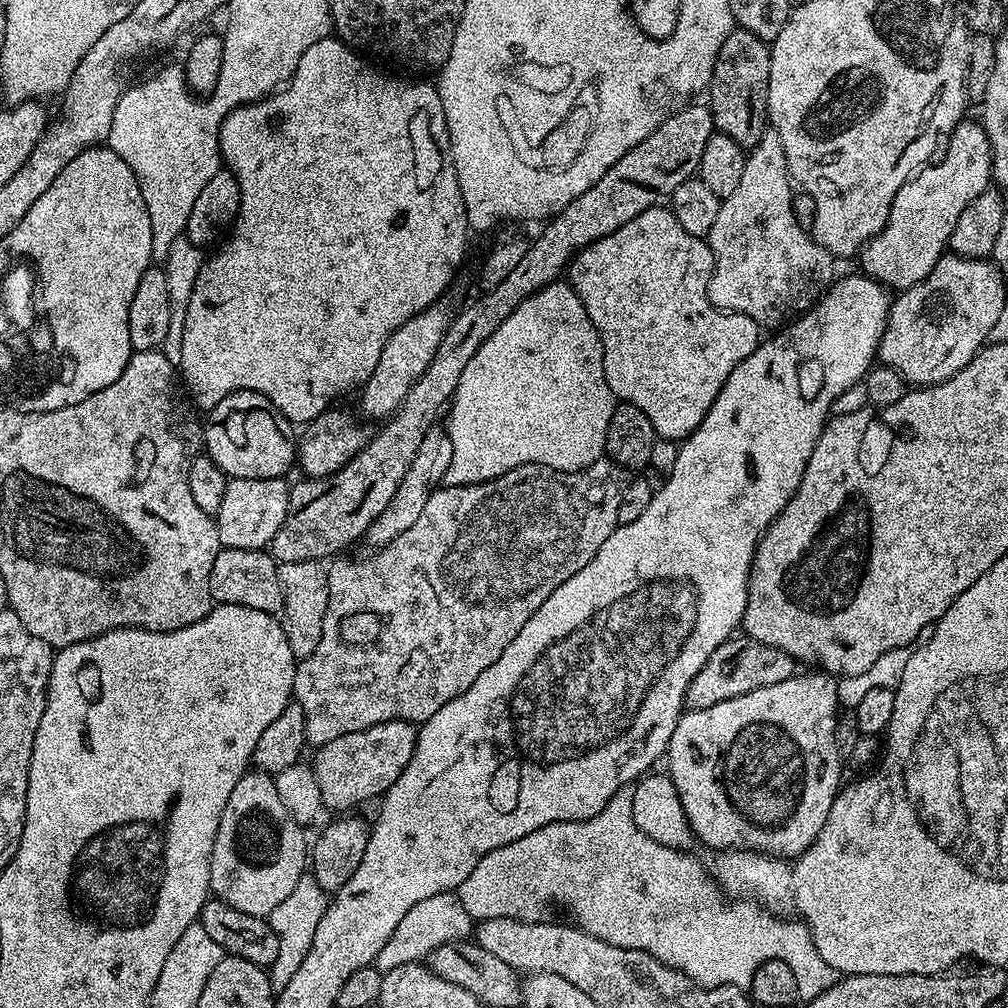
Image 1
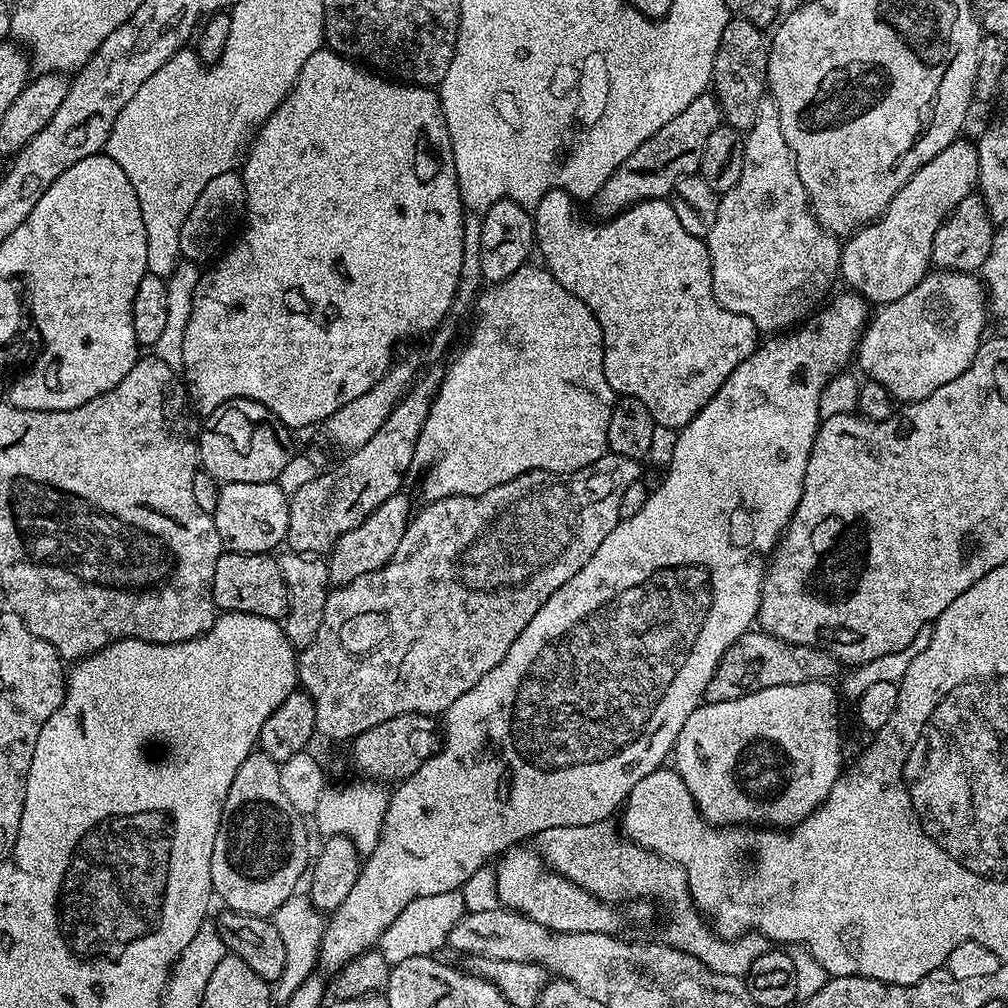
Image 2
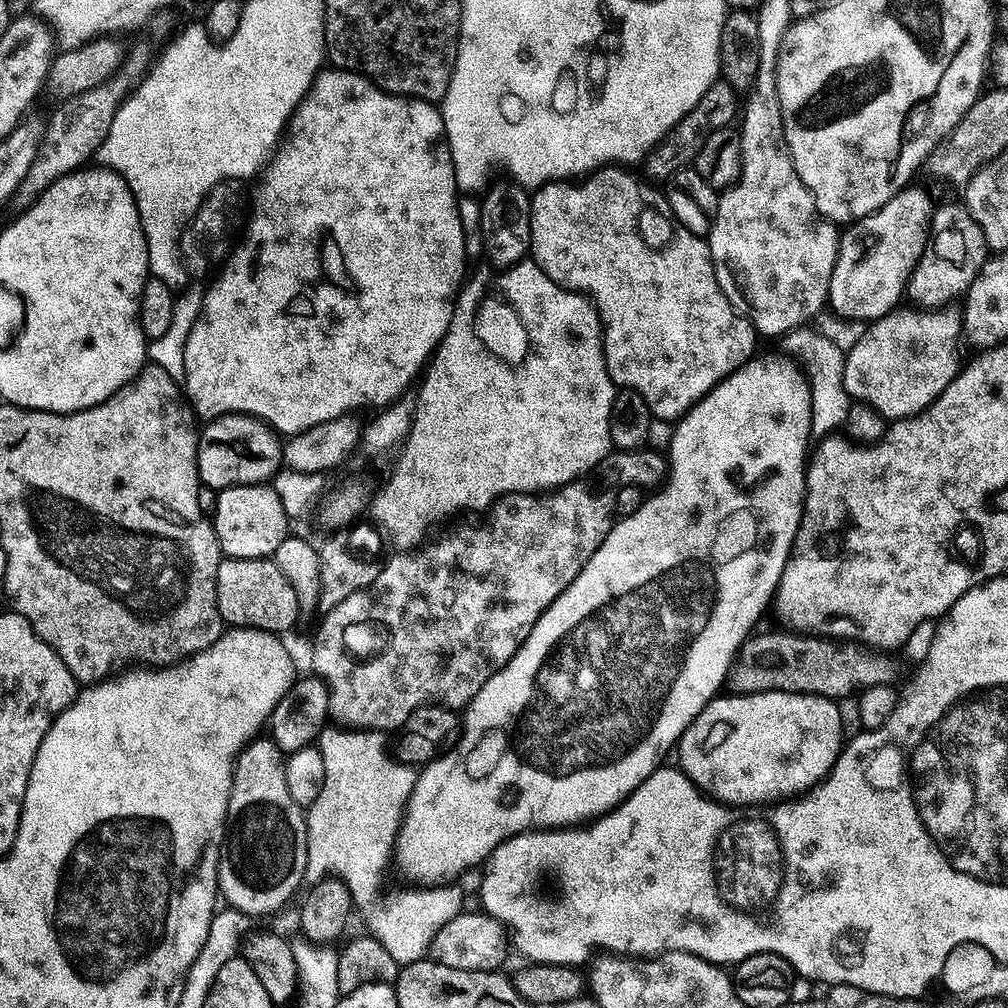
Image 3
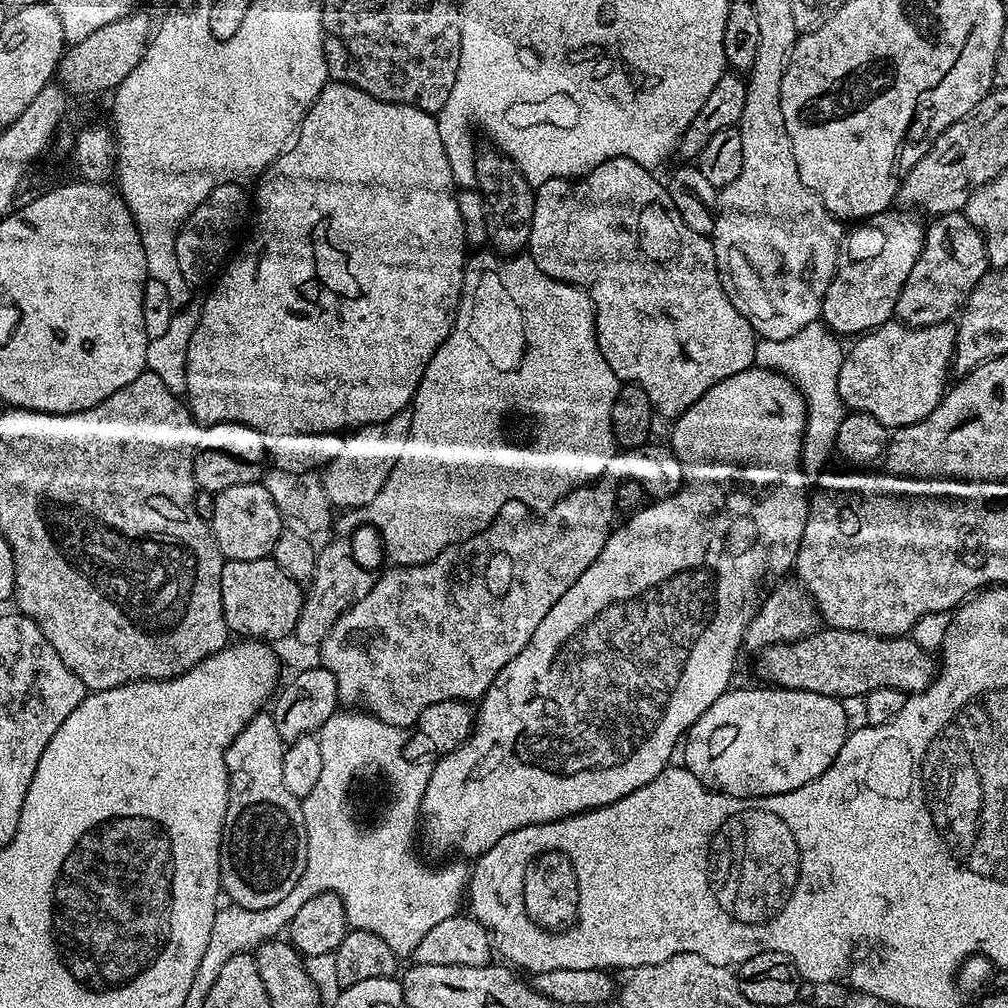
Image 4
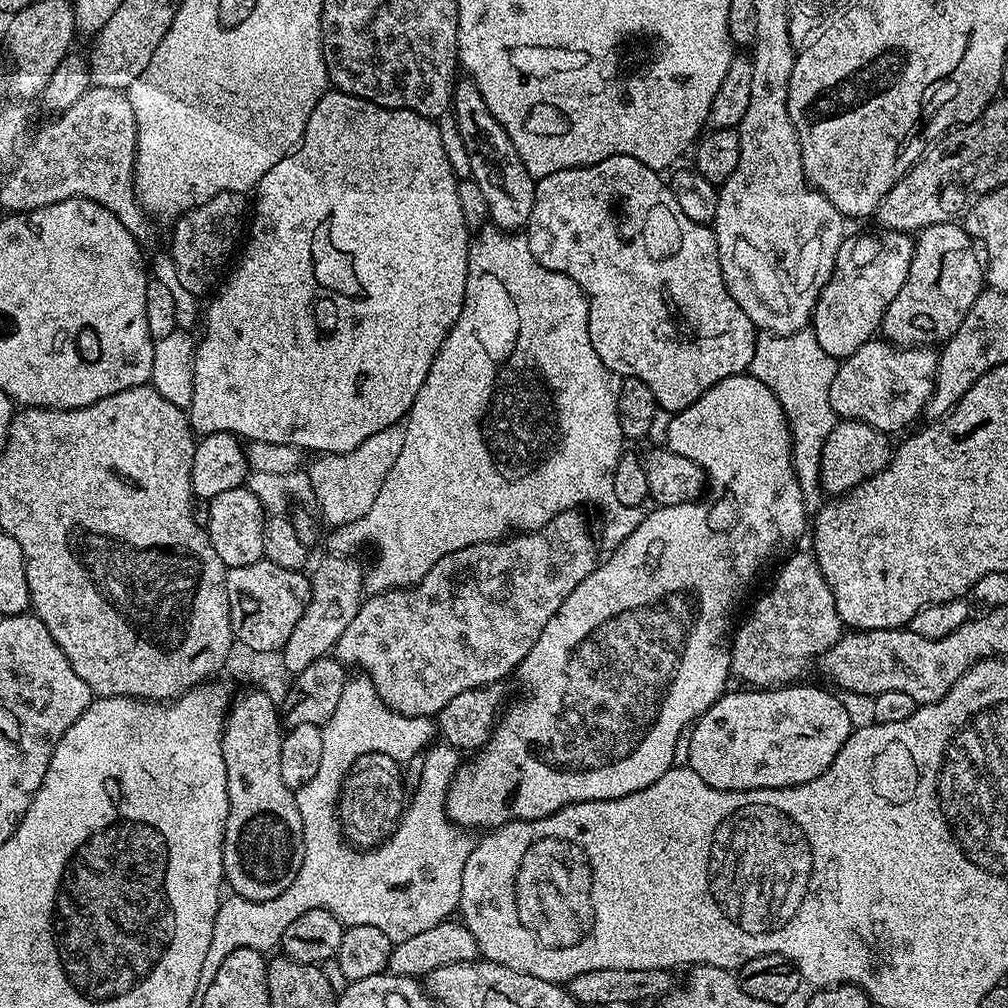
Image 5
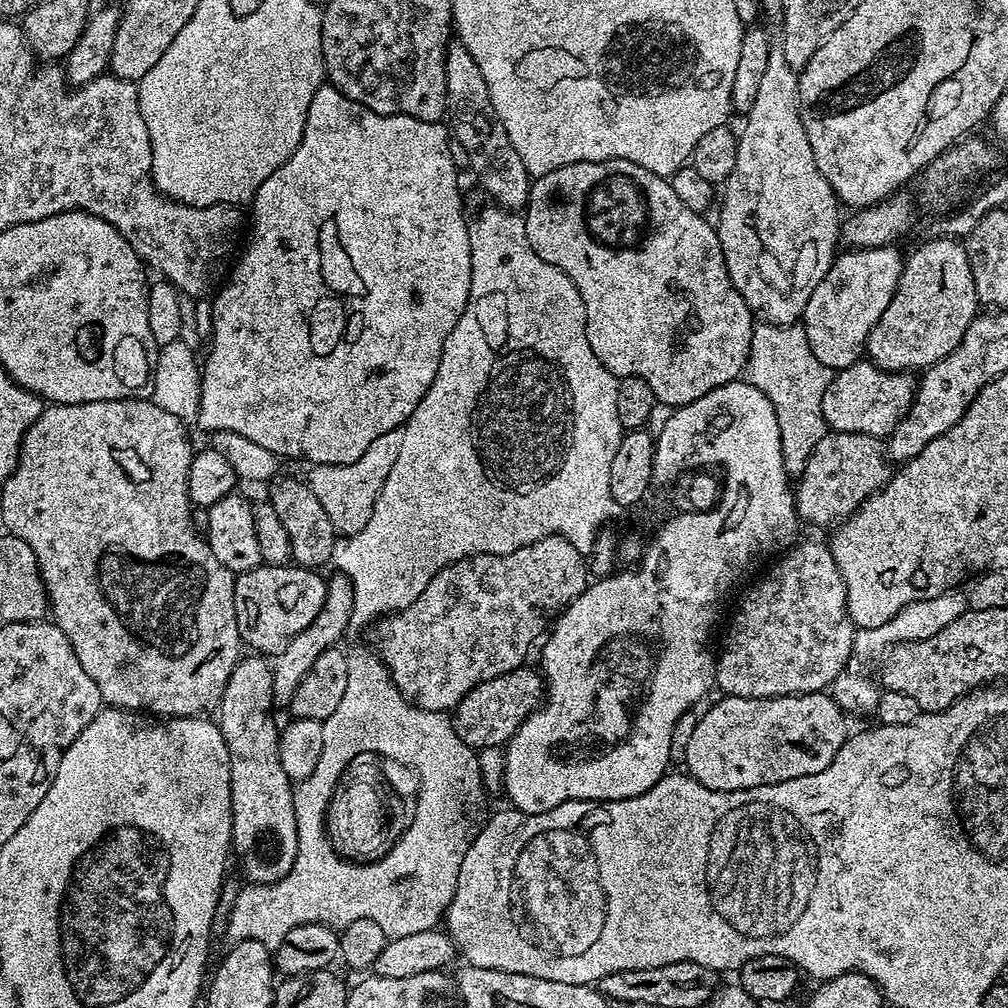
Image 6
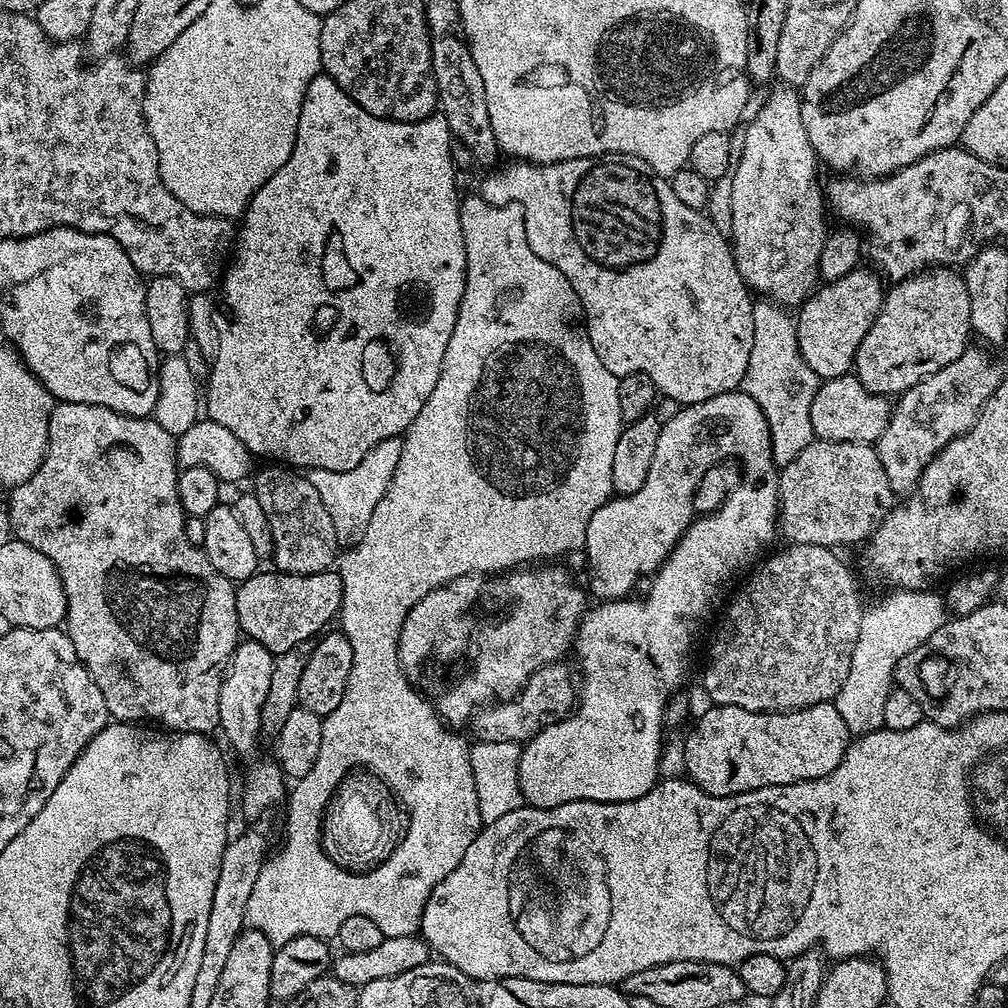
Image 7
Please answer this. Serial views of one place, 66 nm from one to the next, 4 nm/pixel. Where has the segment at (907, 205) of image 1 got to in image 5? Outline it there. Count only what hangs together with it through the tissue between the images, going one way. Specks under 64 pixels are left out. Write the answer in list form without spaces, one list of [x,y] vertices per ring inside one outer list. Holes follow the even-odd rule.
[[[875,231],[858,237],[853,244],[848,238],[842,241],[834,270],[812,311],[810,324],[814,338],[837,362],[877,335],[890,302],[894,302],[898,290],[902,290],[902,282],[906,282],[906,274],[910,274],[913,237],[906,232]]]

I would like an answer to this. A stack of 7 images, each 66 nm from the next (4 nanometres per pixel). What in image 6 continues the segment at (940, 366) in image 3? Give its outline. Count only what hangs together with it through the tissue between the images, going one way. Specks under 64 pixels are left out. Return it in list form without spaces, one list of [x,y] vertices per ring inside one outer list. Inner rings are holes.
[[[861,358],[849,368],[835,373],[822,394],[822,418],[833,432],[870,434],[887,438],[910,410],[916,396],[917,381],[906,372],[885,372],[878,365]]]

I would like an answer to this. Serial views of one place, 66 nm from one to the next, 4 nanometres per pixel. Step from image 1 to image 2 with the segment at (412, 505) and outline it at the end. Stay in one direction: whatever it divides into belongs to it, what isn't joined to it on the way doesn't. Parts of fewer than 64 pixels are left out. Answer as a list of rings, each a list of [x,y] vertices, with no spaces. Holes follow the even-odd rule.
[[[401,490],[386,498],[386,502],[382,502],[382,506],[378,506],[378,510],[370,513],[358,527],[338,538],[328,560],[328,579],[333,585],[354,582],[354,578],[362,578],[362,574],[370,574],[386,566],[390,558],[394,558],[394,550],[398,550],[402,534],[406,534],[408,521],[414,515],[412,500],[406,493],[407,491]]]

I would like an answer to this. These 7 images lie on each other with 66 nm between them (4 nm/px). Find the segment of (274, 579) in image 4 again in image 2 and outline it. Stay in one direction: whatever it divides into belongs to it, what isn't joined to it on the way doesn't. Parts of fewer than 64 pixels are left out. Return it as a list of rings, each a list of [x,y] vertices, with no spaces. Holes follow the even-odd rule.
[[[221,551],[218,566],[214,566],[214,602],[221,613],[241,612],[270,618],[277,622],[283,621],[288,612],[288,591],[286,582],[282,582],[282,570],[278,570],[275,559],[268,554]]]

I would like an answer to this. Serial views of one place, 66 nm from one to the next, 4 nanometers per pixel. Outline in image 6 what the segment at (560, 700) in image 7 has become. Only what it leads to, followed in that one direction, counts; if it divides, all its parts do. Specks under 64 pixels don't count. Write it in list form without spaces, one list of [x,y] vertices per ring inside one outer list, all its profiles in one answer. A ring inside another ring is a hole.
[[[521,666],[512,672],[503,672],[474,686],[461,698],[451,713],[452,729],[466,746],[477,750],[500,748],[516,733],[518,726],[540,707],[546,696],[543,675],[535,667]]]

